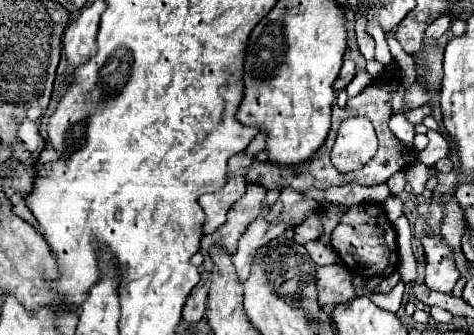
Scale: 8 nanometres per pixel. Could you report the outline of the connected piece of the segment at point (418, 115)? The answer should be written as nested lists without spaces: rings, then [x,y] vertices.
[[[424,105],[424,107],[418,107],[418,109],[412,109],[412,111],[406,113],[406,117],[408,117],[408,121],[410,121],[412,125],[420,125],[420,123],[424,121],[426,115],[432,115],[432,107],[430,107],[430,105]]]

